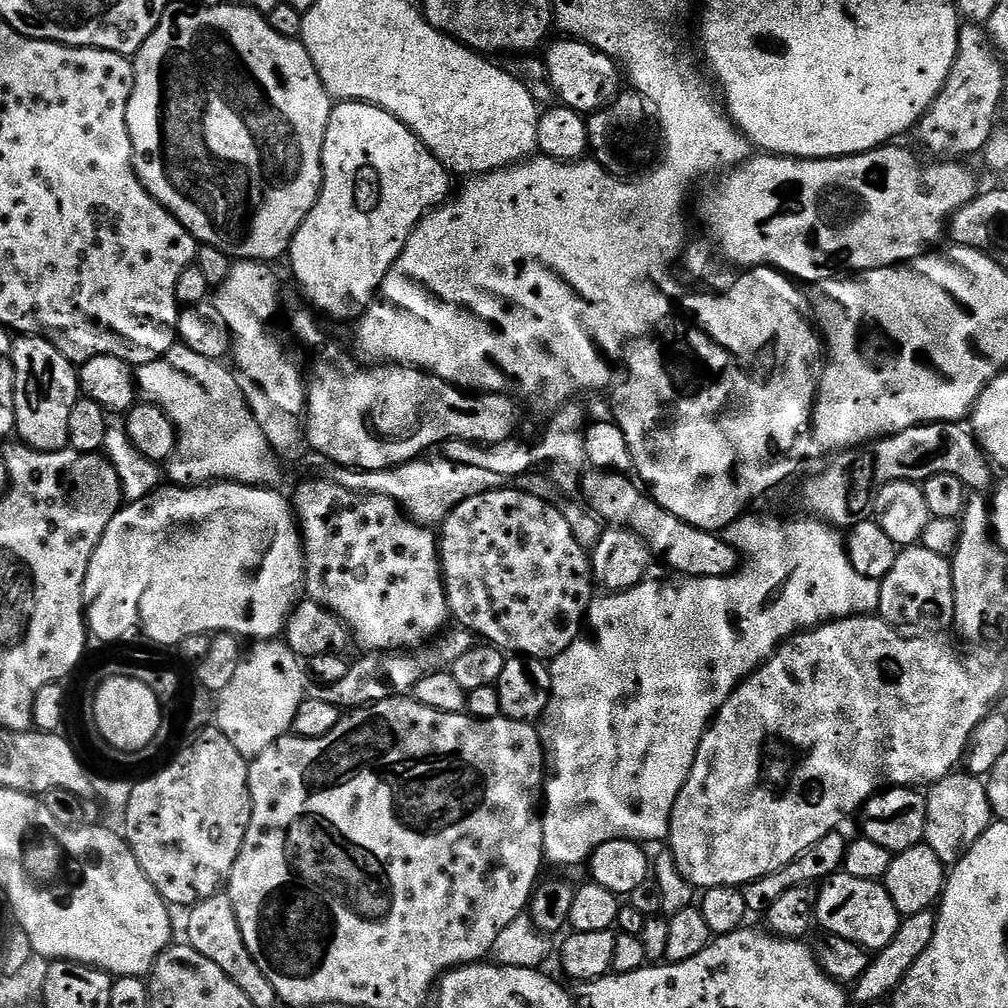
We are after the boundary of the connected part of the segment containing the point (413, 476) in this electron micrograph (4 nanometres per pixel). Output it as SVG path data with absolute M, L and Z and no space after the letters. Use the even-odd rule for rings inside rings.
M440 454L416 457L398 468L377 472L361 472L355 468L333 467L330 479L351 492L389 496L416 523L436 526L466 498L476 497L479 492L494 492L502 480L487 470L450 461ZM435 455L435 456L432 456Z

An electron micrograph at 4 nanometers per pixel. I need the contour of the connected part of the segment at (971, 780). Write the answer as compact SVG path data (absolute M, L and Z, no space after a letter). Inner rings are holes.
M957 770L927 789L923 843L928 844L946 866L957 864L993 823L994 813L988 797L988 785L981 777L969 776L967 772Z

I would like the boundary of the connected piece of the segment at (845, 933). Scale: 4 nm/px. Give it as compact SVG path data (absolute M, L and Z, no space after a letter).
M841 871L823 881L816 897L815 923L823 931L838 938L846 938L846 942L854 942L865 950L885 948L890 938L898 934L901 919L901 914L894 906L890 894L879 880L850 878L850 874Z

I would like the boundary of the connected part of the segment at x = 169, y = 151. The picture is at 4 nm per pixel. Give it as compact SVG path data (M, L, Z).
M172 2L164 9L164 13L160 16L158 26L152 31L150 38L146 38L146 42L136 52L134 67L136 73L134 74L132 93L128 99L126 122L128 123L128 133L130 134L130 142L132 143L132 163L136 166L136 176L143 182L144 189L146 189L163 208L168 209L168 211L175 216L176 221L178 221L197 242L200 244L209 244L218 250L222 250L233 261L258 260L261 262L273 262L272 260L278 259L279 256L281 259L281 257L287 253L288 245L292 243L292 236L302 226L306 214L314 206L314 202L320 193L320 184L324 180L324 171L322 170L322 162L320 161L322 158L322 146L324 145L324 135L326 134L328 119L334 107L333 97L329 96L328 91L324 89L322 78L318 74L318 70L314 66L310 54L304 49L303 44L300 43L299 39L278 34L278 30L274 30L268 25L268 17L265 13L257 12L255 8L246 8L243 3L240 2L236 2L236 4L216 4L213 8L195 8L192 4L176 4L176 2Z

